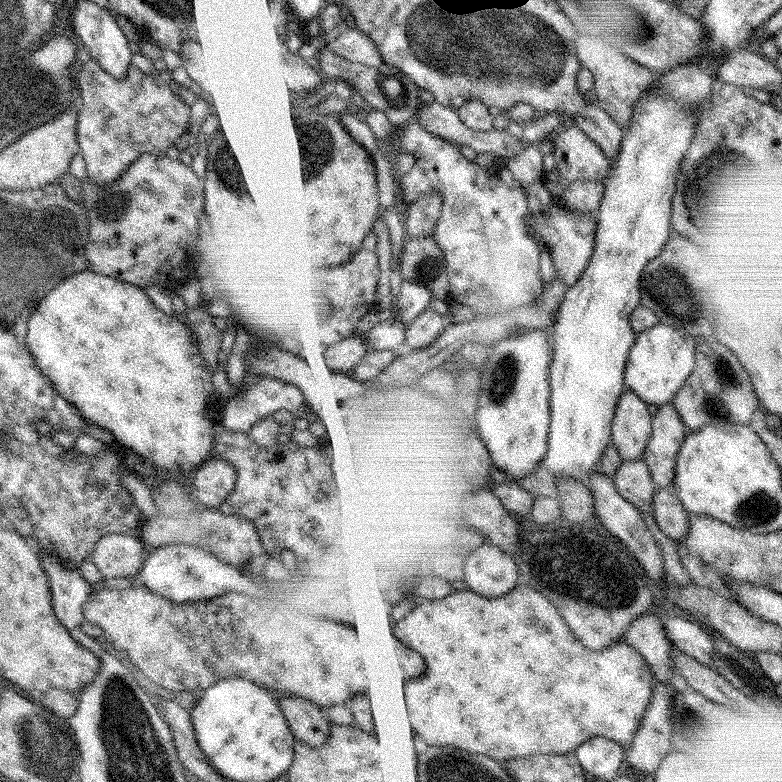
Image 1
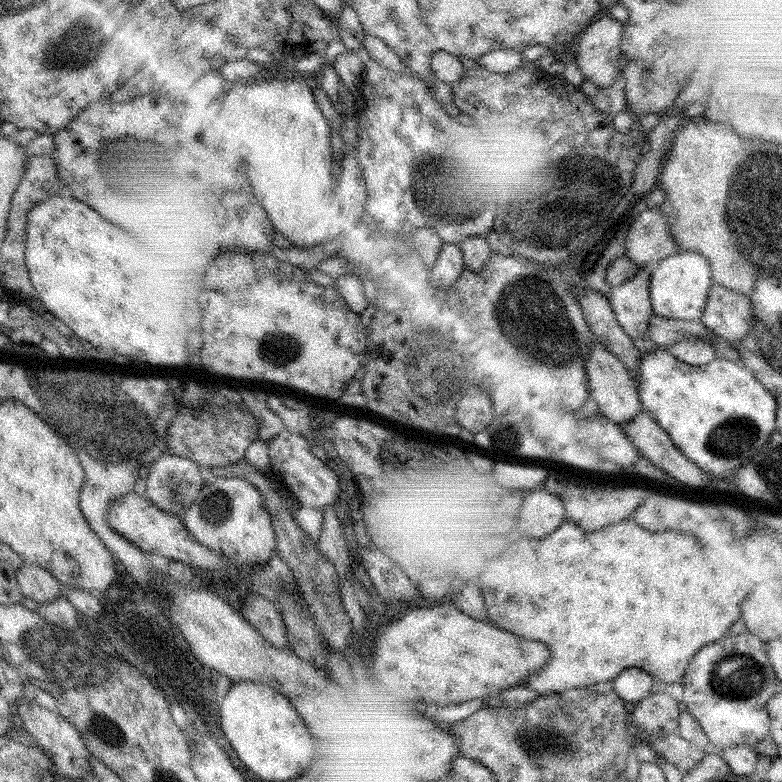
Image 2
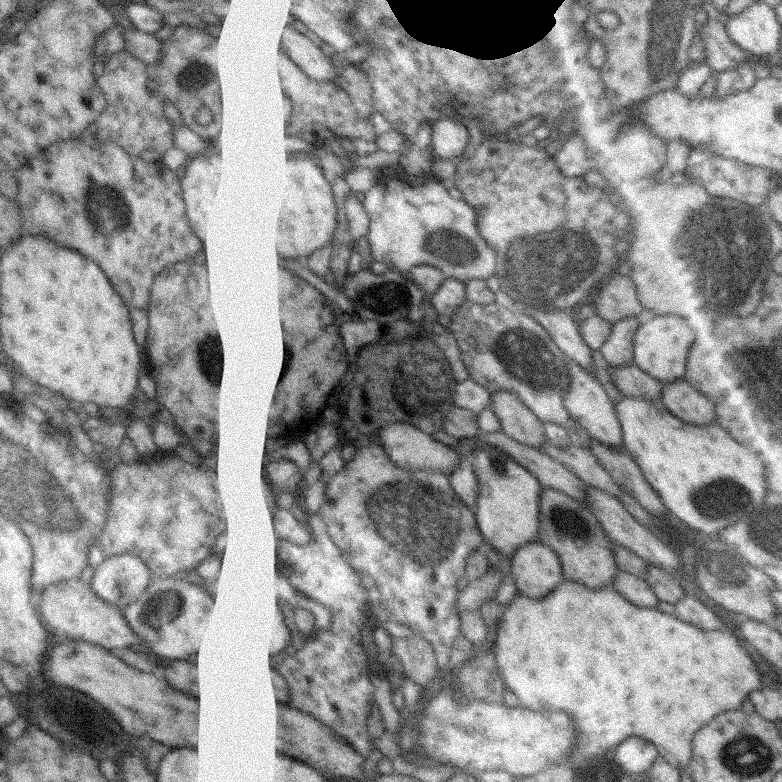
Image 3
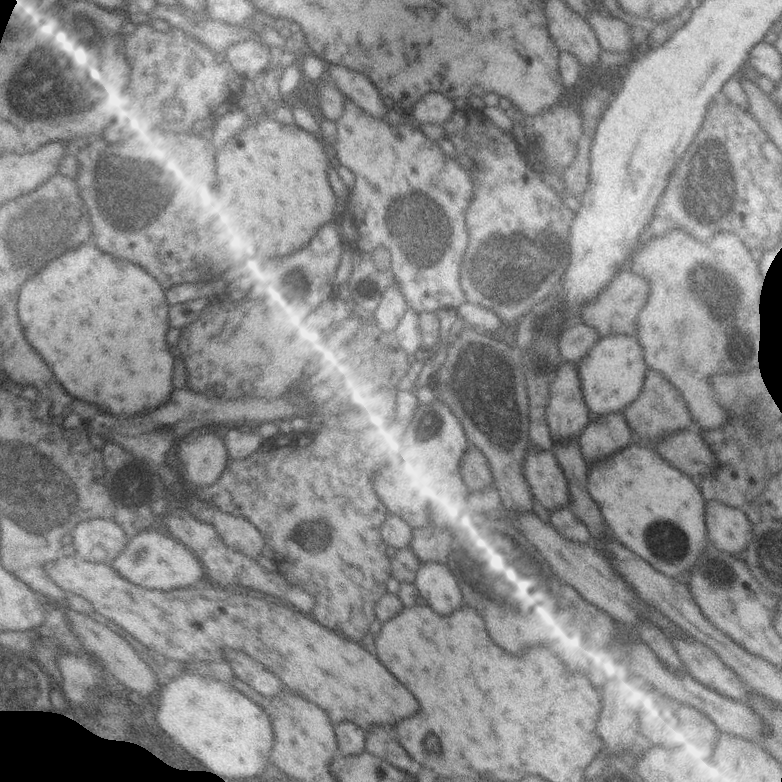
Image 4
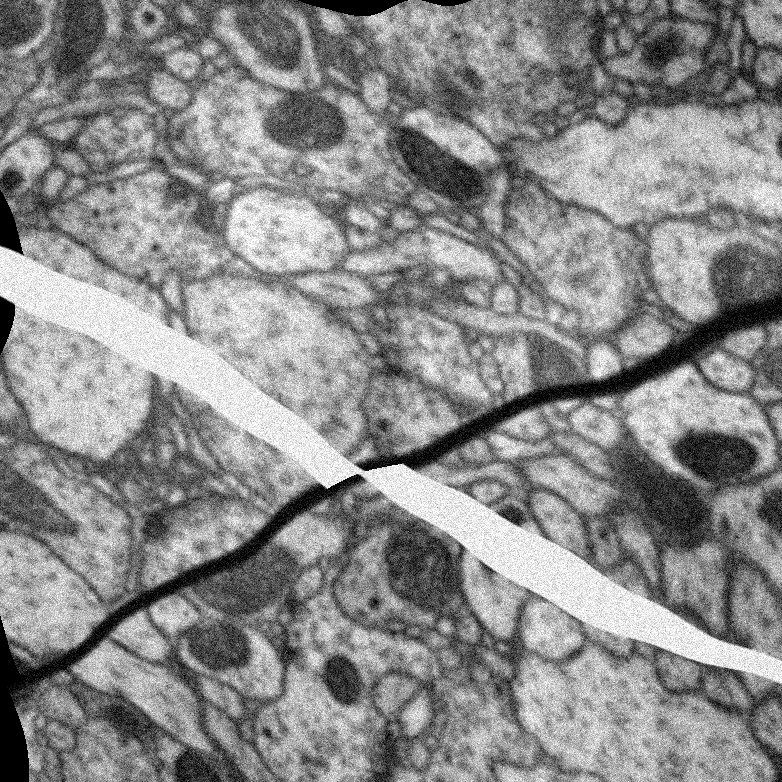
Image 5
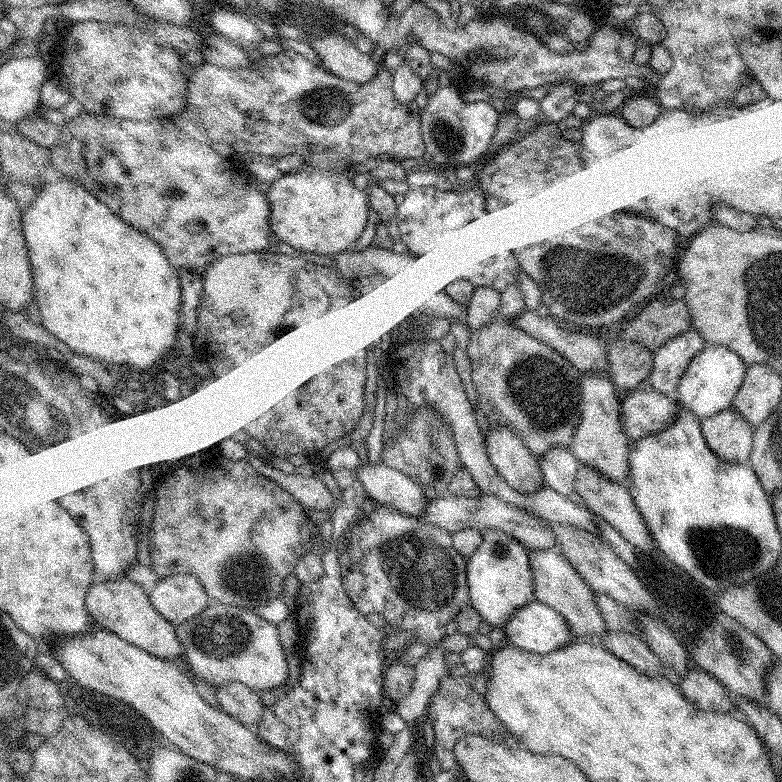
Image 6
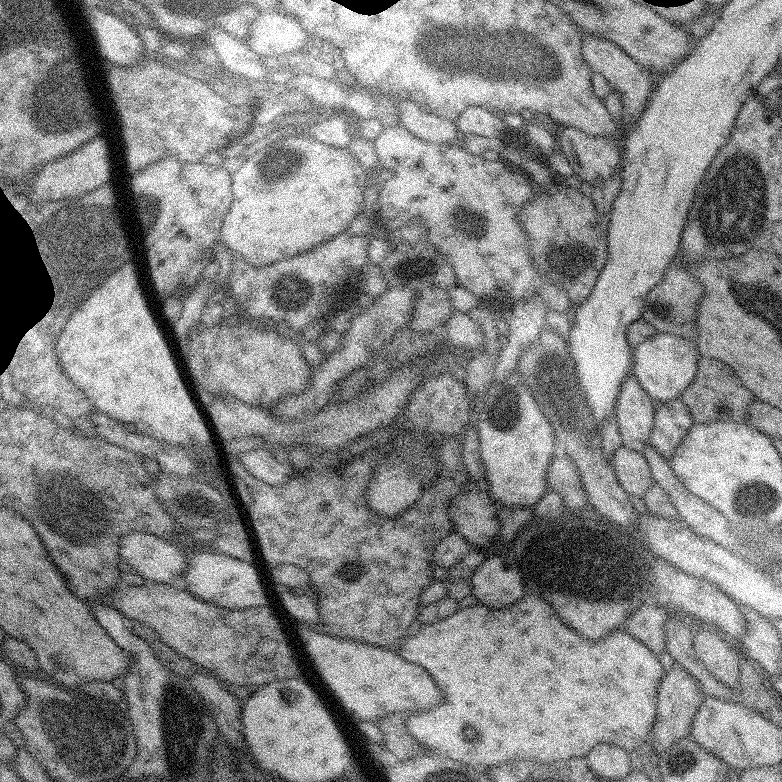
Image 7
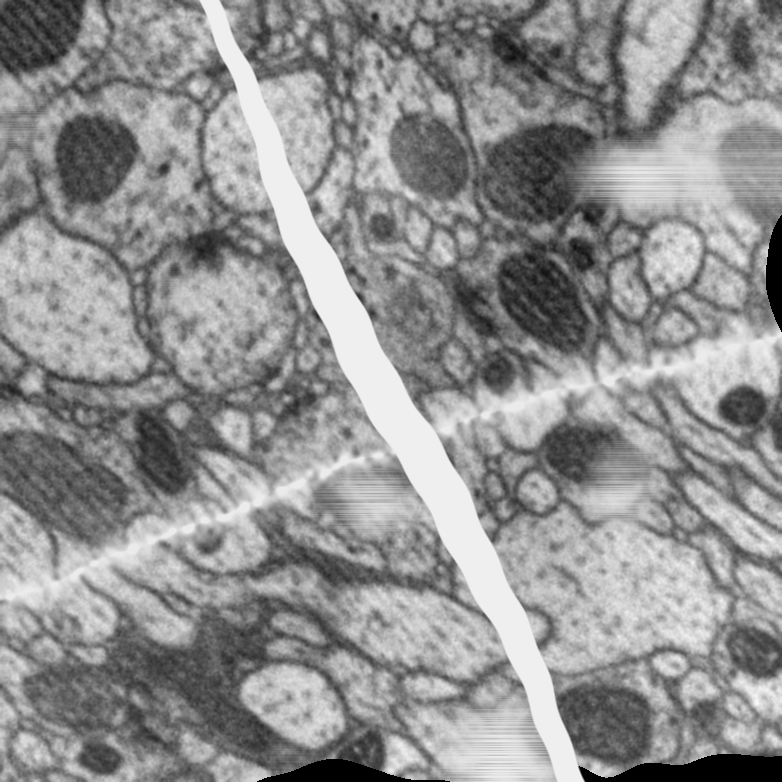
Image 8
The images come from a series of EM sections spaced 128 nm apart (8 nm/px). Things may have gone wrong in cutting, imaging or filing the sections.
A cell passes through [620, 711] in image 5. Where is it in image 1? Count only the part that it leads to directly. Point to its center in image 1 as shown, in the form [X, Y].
[501, 677]

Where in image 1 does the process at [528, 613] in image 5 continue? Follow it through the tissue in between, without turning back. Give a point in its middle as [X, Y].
[491, 572]

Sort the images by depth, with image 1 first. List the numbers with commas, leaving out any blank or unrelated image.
1, 7, 4, 8, 2, 3, 6, 5

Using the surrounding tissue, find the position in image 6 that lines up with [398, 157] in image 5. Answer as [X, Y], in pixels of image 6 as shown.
[415, 131]

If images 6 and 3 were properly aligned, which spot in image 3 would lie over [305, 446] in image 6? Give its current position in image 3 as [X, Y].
[283, 422]

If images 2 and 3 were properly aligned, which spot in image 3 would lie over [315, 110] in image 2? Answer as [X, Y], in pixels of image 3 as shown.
[330, 182]

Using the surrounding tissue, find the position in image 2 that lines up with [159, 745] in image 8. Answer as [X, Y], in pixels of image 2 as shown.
[152, 728]

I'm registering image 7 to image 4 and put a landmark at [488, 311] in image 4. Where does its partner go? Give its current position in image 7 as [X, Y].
[548, 299]

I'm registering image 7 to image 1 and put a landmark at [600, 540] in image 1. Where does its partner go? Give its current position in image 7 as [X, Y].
[608, 541]

